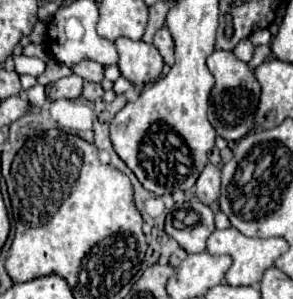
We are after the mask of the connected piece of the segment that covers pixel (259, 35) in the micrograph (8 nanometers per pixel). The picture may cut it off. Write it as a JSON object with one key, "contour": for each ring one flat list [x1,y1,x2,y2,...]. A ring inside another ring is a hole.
{"contour":[[259,29,254,31,249,39,254,46,269,45,271,43,272,35,268,29]]}

